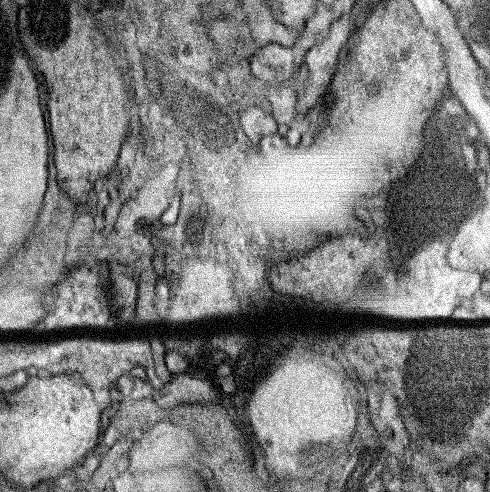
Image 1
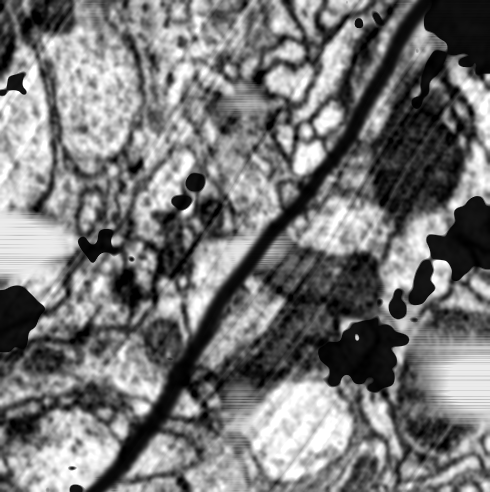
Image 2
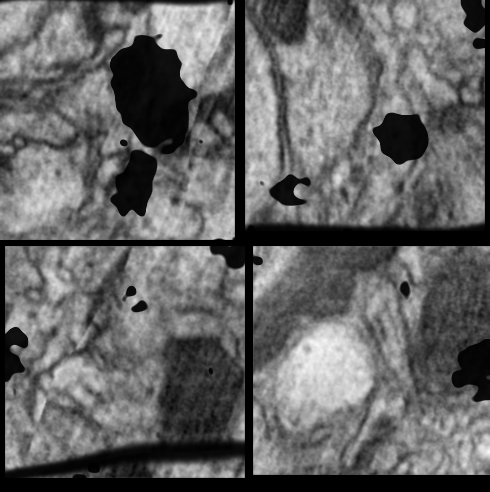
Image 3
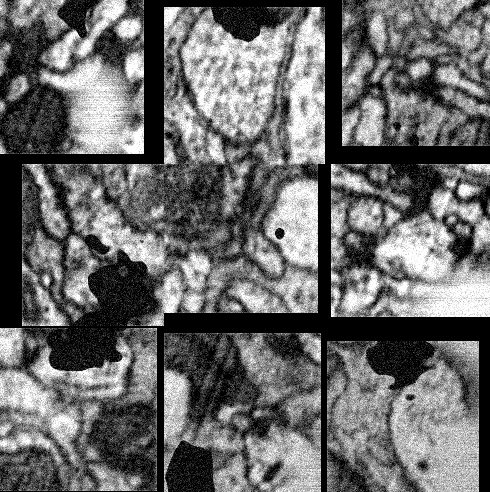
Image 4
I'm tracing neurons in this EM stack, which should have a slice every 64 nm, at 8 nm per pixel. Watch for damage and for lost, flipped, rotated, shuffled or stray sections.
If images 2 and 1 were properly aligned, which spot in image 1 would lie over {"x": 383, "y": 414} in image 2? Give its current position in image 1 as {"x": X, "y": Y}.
{"x": 388, "y": 398}

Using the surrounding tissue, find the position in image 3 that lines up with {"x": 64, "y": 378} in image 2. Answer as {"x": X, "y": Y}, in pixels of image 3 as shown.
{"x": 33, "y": 117}

